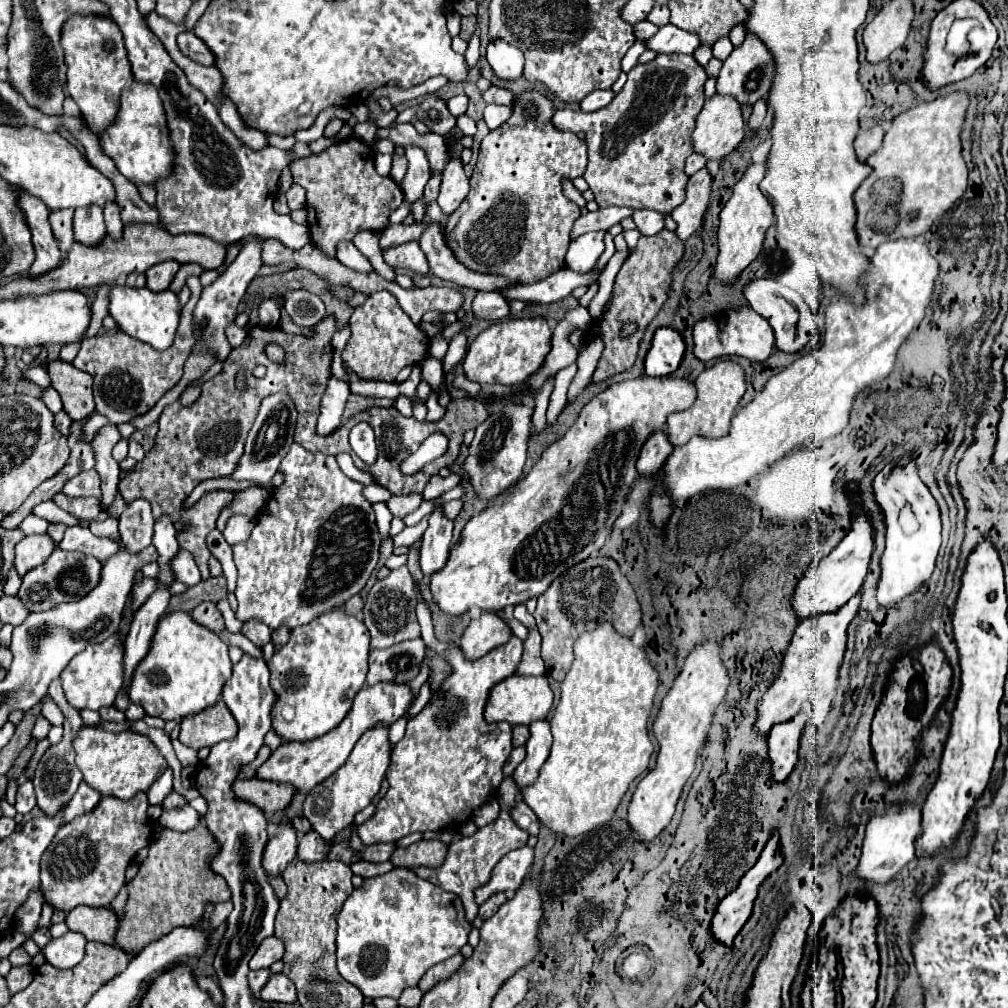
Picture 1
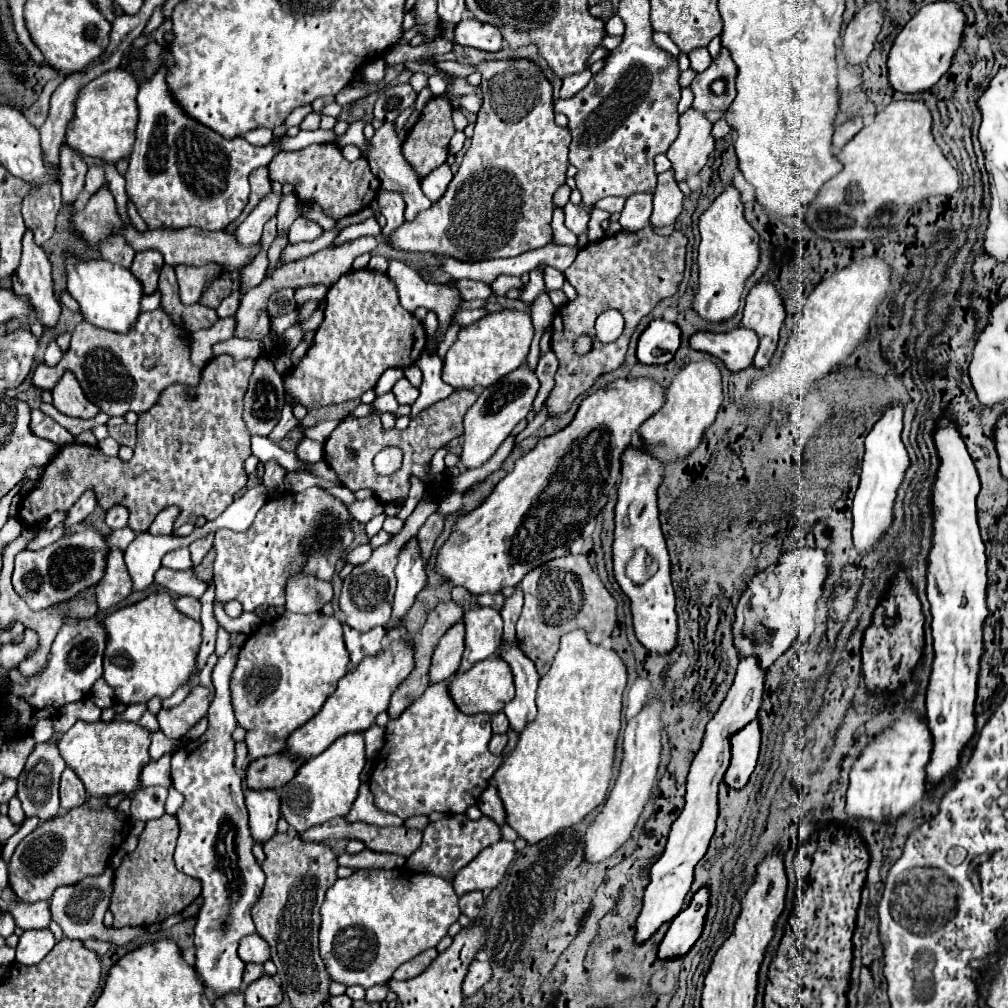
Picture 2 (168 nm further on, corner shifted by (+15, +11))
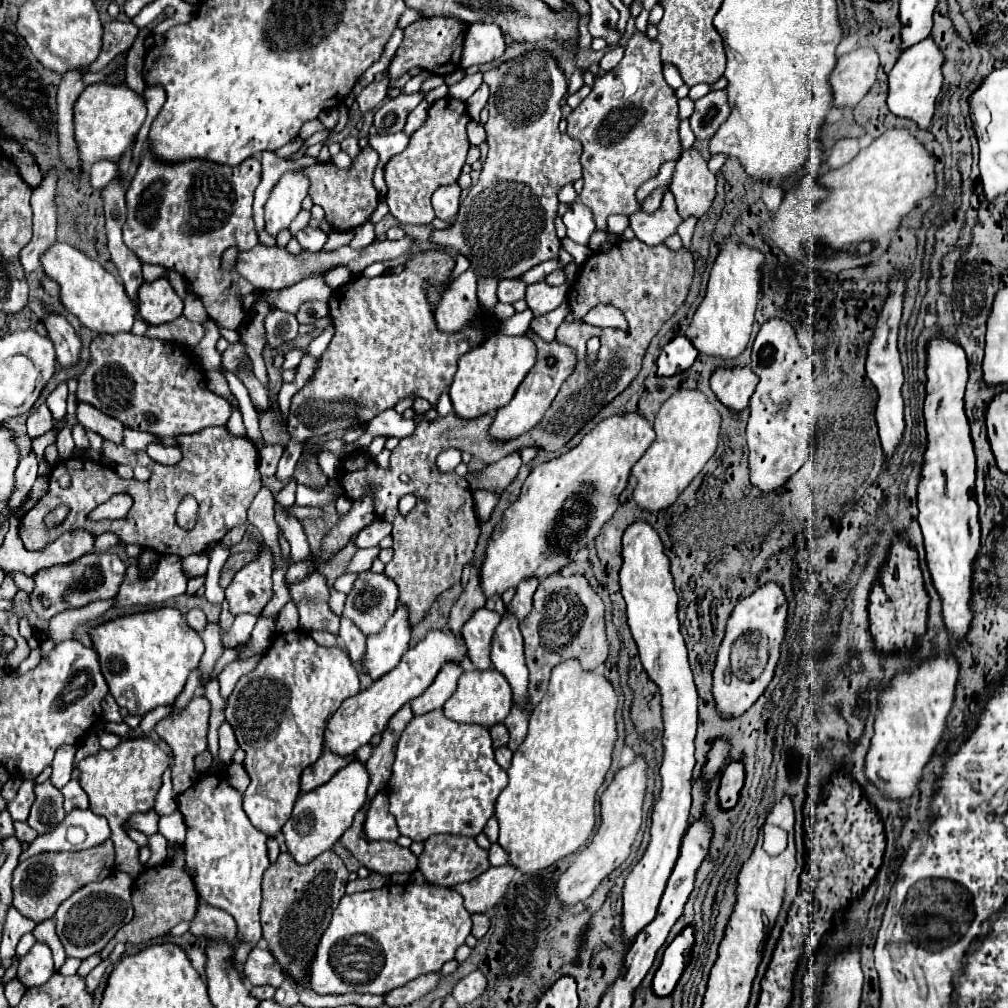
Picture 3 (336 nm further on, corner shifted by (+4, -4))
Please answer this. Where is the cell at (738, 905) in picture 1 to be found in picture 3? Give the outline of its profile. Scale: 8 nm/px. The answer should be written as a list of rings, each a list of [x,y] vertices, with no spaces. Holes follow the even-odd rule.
[[[689,925],[665,949],[661,967],[657,969],[655,979],[653,979],[653,991],[657,995],[663,997],[663,995],[673,993],[677,981],[681,979],[683,971],[687,969],[687,965],[691,961],[693,943],[695,943],[695,929],[693,929],[693,925]]]

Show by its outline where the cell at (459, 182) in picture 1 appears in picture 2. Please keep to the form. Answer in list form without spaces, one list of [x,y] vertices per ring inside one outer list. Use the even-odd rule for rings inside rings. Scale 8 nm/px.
[[[442,164],[440,168],[432,170],[432,172],[422,180],[420,186],[422,186],[422,192],[428,196],[430,202],[438,202],[438,200],[444,196],[444,192],[446,192],[450,180],[452,180],[450,166],[448,166],[448,164]]]

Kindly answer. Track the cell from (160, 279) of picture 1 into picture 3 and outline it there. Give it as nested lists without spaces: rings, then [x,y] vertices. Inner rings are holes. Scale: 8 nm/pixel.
[[[161,277],[143,283],[139,289],[139,315],[149,325],[161,325],[177,319],[183,313],[183,301],[173,291],[171,283]]]

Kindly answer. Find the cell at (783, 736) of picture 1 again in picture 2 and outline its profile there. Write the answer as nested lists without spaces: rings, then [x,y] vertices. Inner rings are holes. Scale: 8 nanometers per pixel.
[[[750,722],[744,730],[736,732],[730,738],[730,766],[724,774],[724,784],[730,788],[744,788],[750,774],[756,768],[760,748],[760,726],[758,722]]]

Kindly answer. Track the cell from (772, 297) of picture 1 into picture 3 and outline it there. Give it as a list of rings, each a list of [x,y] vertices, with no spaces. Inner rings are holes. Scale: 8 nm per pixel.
[[[769,319],[761,325],[757,339],[753,343],[751,353],[751,369],[759,375],[759,385],[751,397],[749,409],[751,417],[747,423],[747,445],[749,445],[749,469],[751,469],[751,483],[761,491],[773,491],[781,487],[809,457],[809,439],[811,429],[815,425],[815,407],[809,399],[815,385],[813,363],[809,355],[799,347],[793,327],[785,319]]]

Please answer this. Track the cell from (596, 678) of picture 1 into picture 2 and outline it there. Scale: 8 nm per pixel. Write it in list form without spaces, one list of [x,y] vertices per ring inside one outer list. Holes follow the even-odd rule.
[[[578,630],[560,638],[560,650],[556,652],[548,674],[542,676],[538,684],[538,714],[524,726],[516,748],[494,774],[494,786],[498,788],[498,796],[506,810],[506,824],[512,826],[528,844],[538,844],[540,840],[578,824],[586,814],[604,802],[612,778],[624,688],[626,666],[614,650],[588,644],[584,632]]]

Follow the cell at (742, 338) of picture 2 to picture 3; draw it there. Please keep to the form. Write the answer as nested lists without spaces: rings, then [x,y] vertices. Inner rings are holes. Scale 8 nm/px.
[[[733,367],[733,369],[717,369],[711,375],[711,389],[719,397],[721,403],[725,403],[733,411],[741,411],[749,405],[749,399],[757,387],[759,377],[745,367]]]

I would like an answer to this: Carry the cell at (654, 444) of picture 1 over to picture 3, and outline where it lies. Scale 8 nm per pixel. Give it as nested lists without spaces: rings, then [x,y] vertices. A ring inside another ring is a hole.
[[[631,523],[625,529],[623,535],[623,565],[619,571],[621,579],[621,595],[627,603],[627,617],[629,617],[629,627],[633,633],[633,639],[639,647],[639,657],[641,663],[647,671],[647,675],[659,685],[661,689],[661,703],[663,703],[663,721],[665,721],[665,731],[663,731],[663,765],[661,765],[661,779],[663,779],[663,789],[659,795],[659,801],[655,803],[653,809],[653,825],[651,825],[651,841],[649,847],[643,855],[643,859],[631,869],[629,877],[625,879],[623,887],[623,939],[633,941],[635,935],[655,919],[659,899],[663,895],[665,883],[675,867],[675,861],[679,857],[679,847],[681,839],[689,827],[689,809],[691,809],[691,771],[695,765],[695,733],[697,733],[697,687],[693,683],[693,673],[689,665],[689,653],[687,645],[683,643],[679,619],[677,619],[677,593],[675,593],[675,583],[671,575],[671,561],[665,555],[663,541],[659,539],[659,533],[655,527],[649,527],[649,523]]]

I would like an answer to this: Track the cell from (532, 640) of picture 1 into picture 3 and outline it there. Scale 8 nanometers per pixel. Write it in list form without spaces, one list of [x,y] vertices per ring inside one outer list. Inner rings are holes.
[[[533,577],[533,579],[525,579],[519,583],[517,591],[515,591],[515,597],[511,601],[511,605],[507,607],[507,611],[511,615],[515,615],[519,621],[523,621],[529,613],[531,613],[531,599],[533,599],[533,593],[537,589],[539,581]]]

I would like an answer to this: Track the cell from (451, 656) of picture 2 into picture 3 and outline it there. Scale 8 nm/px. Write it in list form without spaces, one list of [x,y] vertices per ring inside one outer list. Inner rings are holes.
[[[445,663],[437,675],[437,679],[427,687],[427,691],[411,701],[413,713],[423,715],[433,709],[441,709],[443,703],[455,693],[459,677],[465,673],[465,669],[459,663]]]

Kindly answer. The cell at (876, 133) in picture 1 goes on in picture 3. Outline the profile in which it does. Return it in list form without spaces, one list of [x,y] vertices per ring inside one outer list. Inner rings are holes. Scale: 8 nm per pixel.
[[[841,139],[841,141],[835,143],[835,147],[833,147],[833,151],[831,151],[829,159],[827,159],[827,165],[831,169],[843,167],[845,163],[849,163],[857,155],[859,149],[861,149],[861,145],[859,145],[857,139]]]

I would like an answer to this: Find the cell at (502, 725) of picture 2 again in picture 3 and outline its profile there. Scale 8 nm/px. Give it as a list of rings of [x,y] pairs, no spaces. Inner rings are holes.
[[[503,723],[493,725],[493,727],[489,729],[489,733],[491,733],[491,737],[493,737],[493,747],[503,747],[503,745],[507,745],[507,741],[509,741],[509,731],[507,731],[507,727],[503,727]]]

